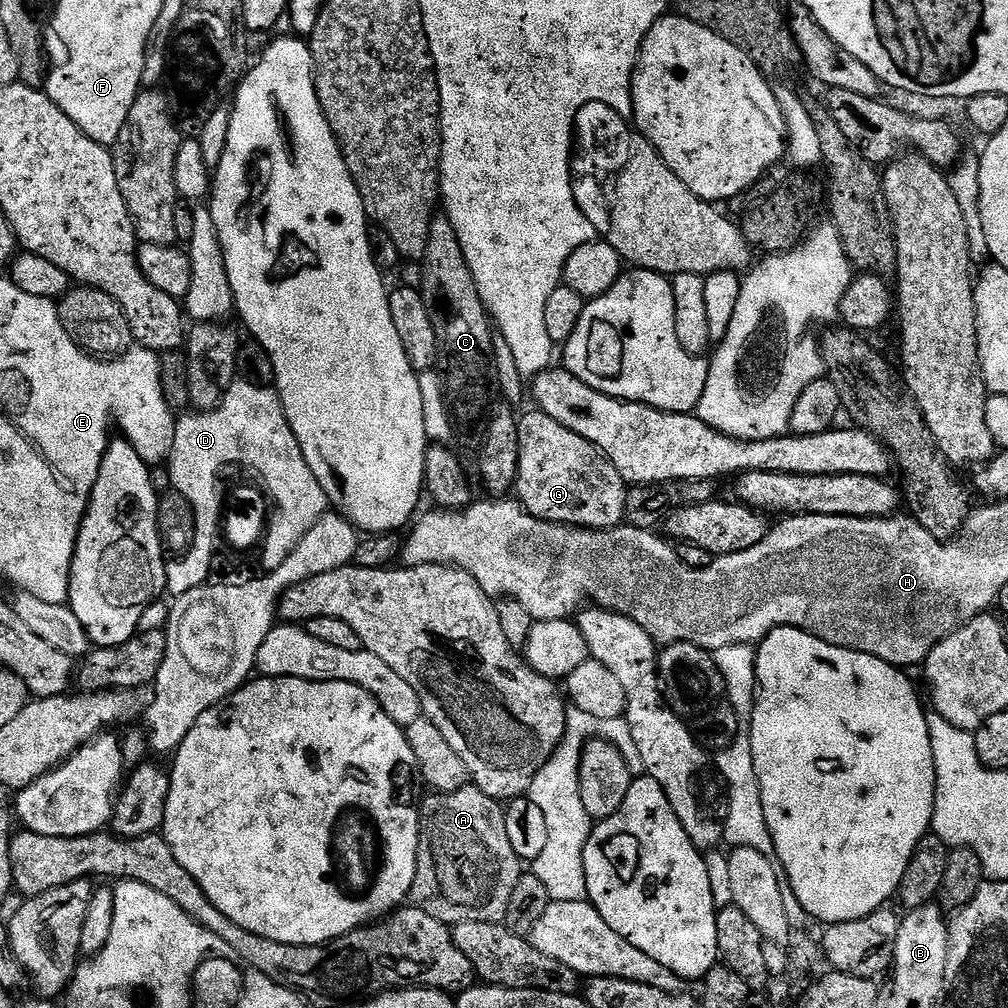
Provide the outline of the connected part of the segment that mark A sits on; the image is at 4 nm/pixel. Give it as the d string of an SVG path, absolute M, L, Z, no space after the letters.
M475 786L460 788L457 792L428 794L420 804L420 849L418 866L414 874L411 903L430 918L455 926L462 922L490 922L499 924L506 918L514 886L522 874L522 861L510 846L510 834L506 834L506 808L501 801L482 794Z

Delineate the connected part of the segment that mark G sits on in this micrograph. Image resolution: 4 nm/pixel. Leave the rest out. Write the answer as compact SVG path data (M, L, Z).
M532 410L529 416L521 415L518 426L520 469L516 475L515 495L531 516L549 520L552 524L570 524L574 528L607 530L625 523L624 511L628 488L614 466L586 438L578 438L574 430L554 422L546 413Z

